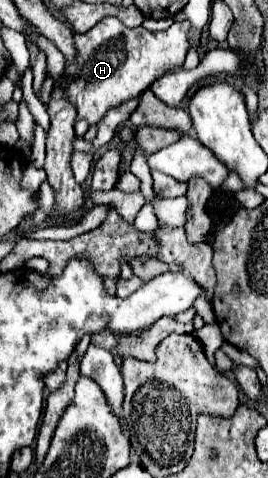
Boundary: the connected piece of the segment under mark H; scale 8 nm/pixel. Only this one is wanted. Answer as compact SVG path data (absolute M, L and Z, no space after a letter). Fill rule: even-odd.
M105 17L87 33L75 33L77 63L67 63L61 87L75 103L77 119L87 119L93 125L103 119L107 109L139 97L169 69L181 67L189 53L189 29L189 21L181 21L167 31L151 33L145 27L127 29L119 19Z

